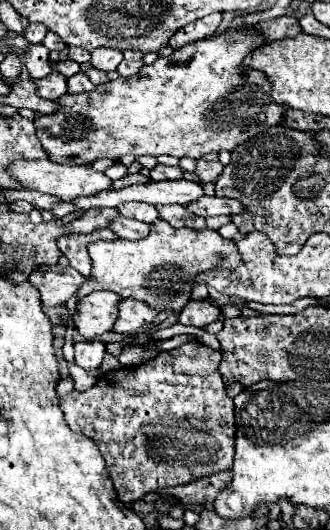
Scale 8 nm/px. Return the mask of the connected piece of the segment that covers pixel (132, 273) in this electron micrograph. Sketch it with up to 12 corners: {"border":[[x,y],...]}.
{"border":[[152,223],[138,241],[88,247],[88,285],[140,287],[162,311],[188,301],[192,273],[234,271],[242,257],[214,229]]}

